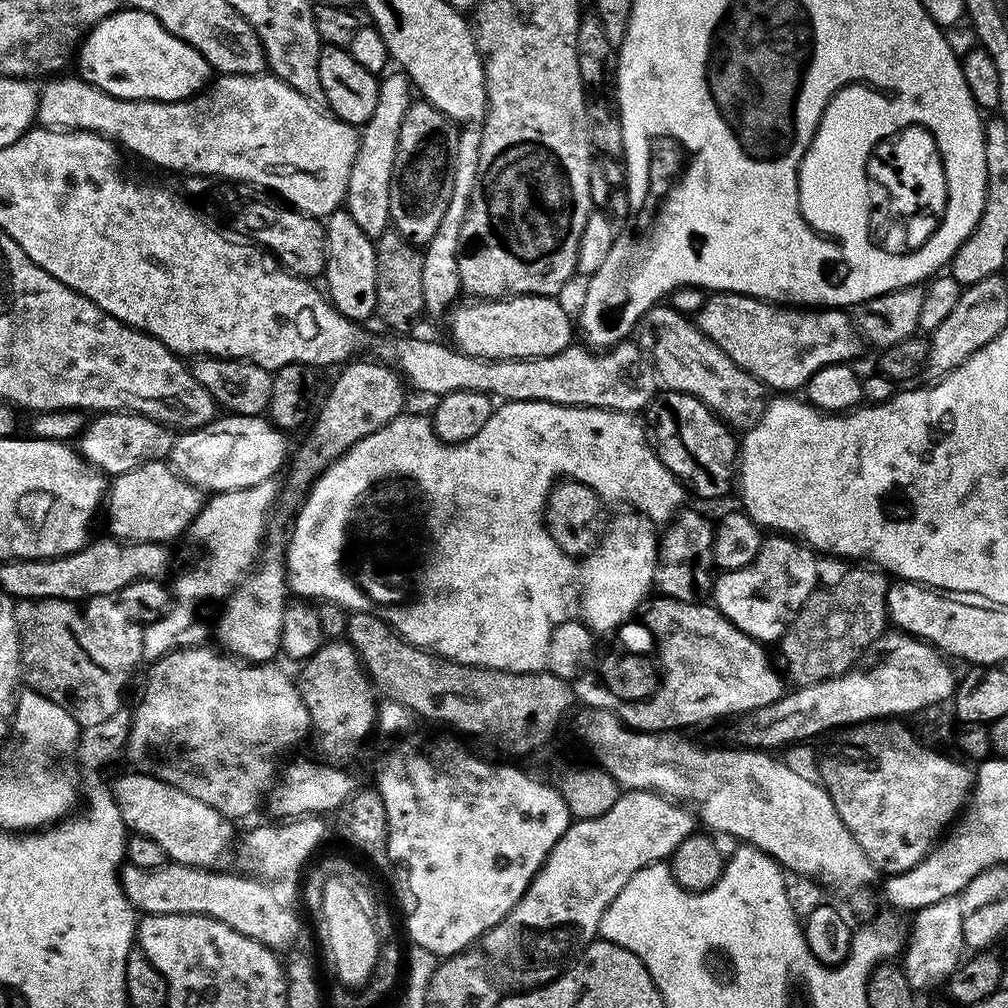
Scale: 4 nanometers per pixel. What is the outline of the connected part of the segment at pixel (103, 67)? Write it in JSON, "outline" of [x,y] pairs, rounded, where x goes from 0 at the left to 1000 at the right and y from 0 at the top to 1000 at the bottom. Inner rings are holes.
{"outline":[[[124,7],[97,22],[78,45],[78,56],[82,79],[122,99],[185,99],[208,79],[206,63],[196,50],[169,34],[153,14],[136,8]]]}

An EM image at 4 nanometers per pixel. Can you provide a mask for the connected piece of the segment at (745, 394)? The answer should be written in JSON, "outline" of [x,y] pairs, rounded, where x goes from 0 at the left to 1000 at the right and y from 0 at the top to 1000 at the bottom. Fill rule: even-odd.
{"outline":[[[666,304],[646,306],[640,313],[636,313],[629,329],[629,337],[647,358],[654,380],[660,386],[680,389],[692,395],[715,418],[726,423],[745,423],[754,416],[754,411],[760,404],[758,382],[730,362],[680,311],[672,310]]]}

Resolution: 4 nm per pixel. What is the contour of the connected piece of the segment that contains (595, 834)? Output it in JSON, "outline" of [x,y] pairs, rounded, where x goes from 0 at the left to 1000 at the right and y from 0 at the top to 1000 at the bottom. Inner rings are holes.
{"outline":[[[623,784],[611,793],[601,808],[588,813],[564,816],[558,831],[554,831],[550,843],[546,843],[540,858],[526,875],[522,887],[518,887],[516,894],[508,900],[506,907],[502,907],[502,911],[498,911],[498,915],[480,926],[478,943],[485,957],[493,965],[519,964],[515,979],[520,982],[535,980],[551,972],[553,961],[568,947],[567,939],[571,933],[575,938],[582,938],[592,932],[597,907],[601,907],[605,895],[613,891],[617,879],[621,879],[621,875],[625,875],[633,863],[662,854],[673,843],[675,836],[688,828],[689,821],[687,820],[691,820],[692,813],[679,802],[682,801],[678,797],[668,796],[652,786]]]}

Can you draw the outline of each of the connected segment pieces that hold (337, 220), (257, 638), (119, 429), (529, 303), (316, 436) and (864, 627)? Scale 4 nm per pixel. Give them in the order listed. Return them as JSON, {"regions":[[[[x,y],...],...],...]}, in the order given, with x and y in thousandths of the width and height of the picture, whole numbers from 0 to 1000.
{"regions":[[[[334,208],[324,215],[321,228],[325,237],[325,259],[321,265],[319,275],[320,281],[325,281],[323,294],[330,306],[338,310],[344,317],[358,319],[357,317],[370,316],[373,308],[373,243],[363,232],[359,232],[359,227],[355,225],[355,220],[347,216],[343,208]]],[[[266,556],[262,564],[256,567],[229,592],[230,600],[223,605],[218,620],[212,623],[212,631],[214,627],[227,648],[251,659],[265,659],[279,650],[280,609],[288,595],[288,583],[284,578],[284,563],[279,557],[277,560],[274,556]]],[[[105,409],[84,420],[77,434],[77,447],[92,464],[112,474],[150,456],[164,455],[165,442],[170,441],[172,436],[172,430],[164,422],[136,409]]],[[[506,294],[464,300],[468,302],[461,306],[453,305],[447,311],[447,340],[455,348],[480,357],[524,357],[528,353],[549,353],[569,337],[568,314],[567,317],[563,314],[556,300],[546,294]]],[[[350,356],[336,366],[333,378],[310,421],[310,434],[306,444],[302,444],[289,457],[290,469],[284,476],[285,483],[296,482],[296,490],[309,485],[313,475],[325,461],[331,459],[341,448],[347,447],[353,439],[375,427],[385,425],[388,417],[401,405],[402,378],[396,368],[376,356]]],[[[845,562],[845,564],[834,573],[830,579],[822,583],[811,582],[806,592],[796,601],[790,614],[783,619],[782,624],[772,636],[774,647],[778,650],[780,671],[787,680],[811,679],[828,671],[836,671],[860,647],[861,642],[876,631],[882,622],[881,614],[881,585],[883,582],[882,568],[869,562]]]]}

